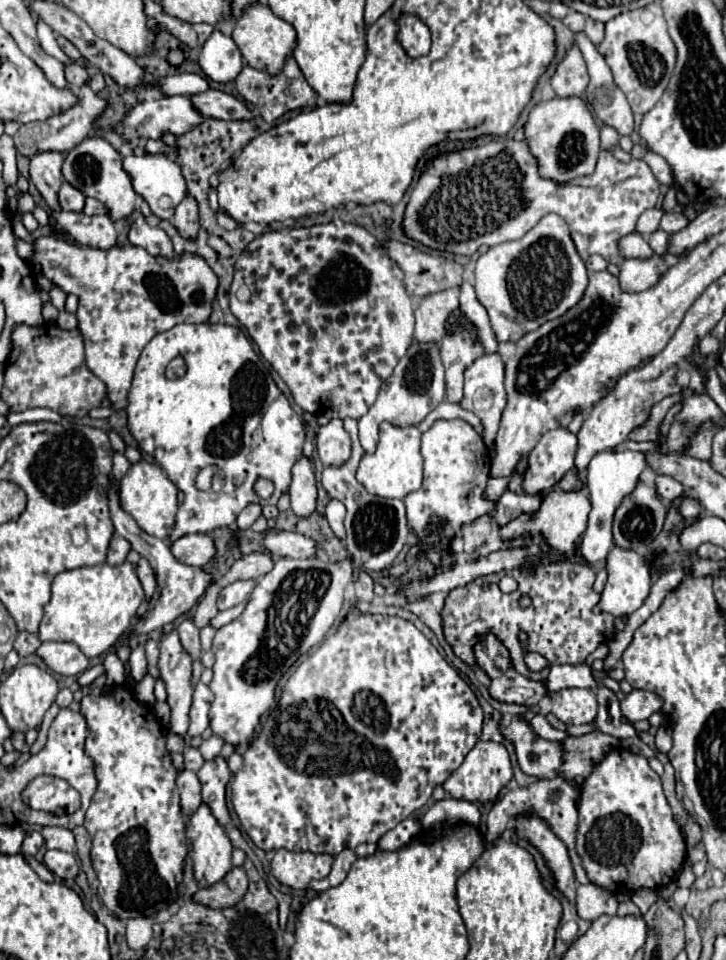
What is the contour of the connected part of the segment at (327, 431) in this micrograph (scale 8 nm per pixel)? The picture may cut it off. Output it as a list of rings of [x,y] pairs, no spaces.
[[[331,420],[319,428],[317,456],[323,466],[343,466],[351,458],[351,438],[341,420]]]

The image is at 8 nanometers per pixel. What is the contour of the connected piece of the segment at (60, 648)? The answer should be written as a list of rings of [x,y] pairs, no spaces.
[[[43,642],[37,654],[53,672],[63,676],[77,676],[89,668],[89,658],[71,642]]]

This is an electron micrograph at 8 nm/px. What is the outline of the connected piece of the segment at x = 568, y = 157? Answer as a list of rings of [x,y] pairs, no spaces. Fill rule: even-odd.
[[[553,98],[539,102],[525,124],[525,140],[539,160],[539,172],[555,182],[569,182],[595,170],[599,154],[599,126],[583,98]]]

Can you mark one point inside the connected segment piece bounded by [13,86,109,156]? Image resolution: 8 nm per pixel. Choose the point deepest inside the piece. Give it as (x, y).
(61, 132)

